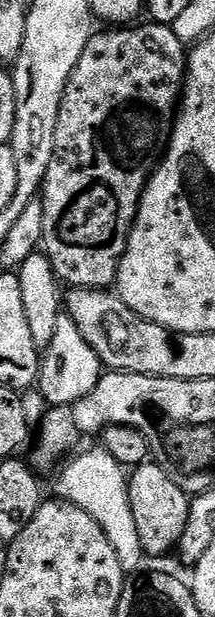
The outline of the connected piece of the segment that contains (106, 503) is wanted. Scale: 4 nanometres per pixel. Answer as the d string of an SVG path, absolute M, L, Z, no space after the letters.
M97 448L97 450L87 451L86 454L79 454L70 457L64 463L64 466L66 465L65 471L57 478L56 497L83 508L83 512L87 512L87 516L91 516L91 520L95 520L95 524L99 524L99 528L103 528L103 536L107 536L111 548L115 548L115 556L119 556L119 568L123 568L126 576L132 576L142 569L141 561L146 561L147 555L143 548L143 540L139 540L139 531L135 528L135 516L131 513L126 467L120 466L115 460L115 456L108 454L104 448Z

